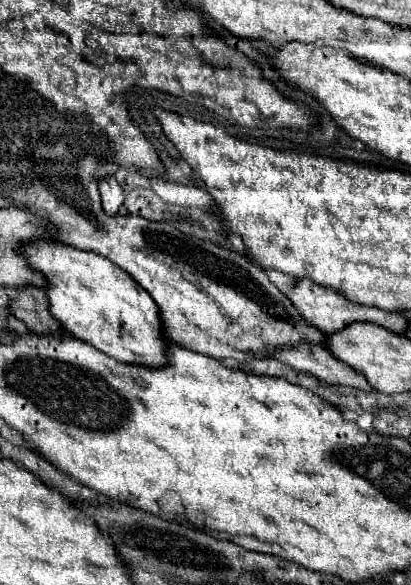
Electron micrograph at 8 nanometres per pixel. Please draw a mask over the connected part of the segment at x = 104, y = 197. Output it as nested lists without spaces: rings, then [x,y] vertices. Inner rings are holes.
[[[103,177],[99,181],[99,193],[101,193],[101,203],[103,203],[103,211],[107,215],[117,215],[117,209],[123,203],[123,189],[121,185],[115,181],[115,177]]]

